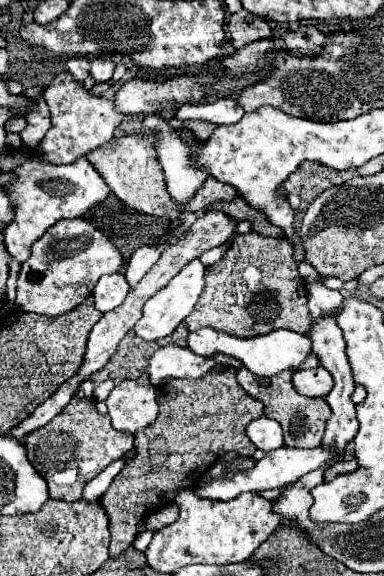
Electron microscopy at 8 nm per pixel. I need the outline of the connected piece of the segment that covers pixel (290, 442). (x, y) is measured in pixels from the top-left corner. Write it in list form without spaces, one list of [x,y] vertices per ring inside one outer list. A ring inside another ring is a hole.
[[[246,367],[238,369],[238,383],[242,385],[242,389],[252,395],[254,399],[260,399],[264,403],[264,415],[278,421],[284,429],[284,445],[286,447],[316,447],[322,443],[322,433],[324,433],[324,425],[330,417],[330,407],[322,397],[310,399],[304,395],[298,395],[292,387],[292,371],[282,371],[280,375],[270,377],[270,385],[262,387],[258,385],[258,379],[254,373],[250,373]]]

